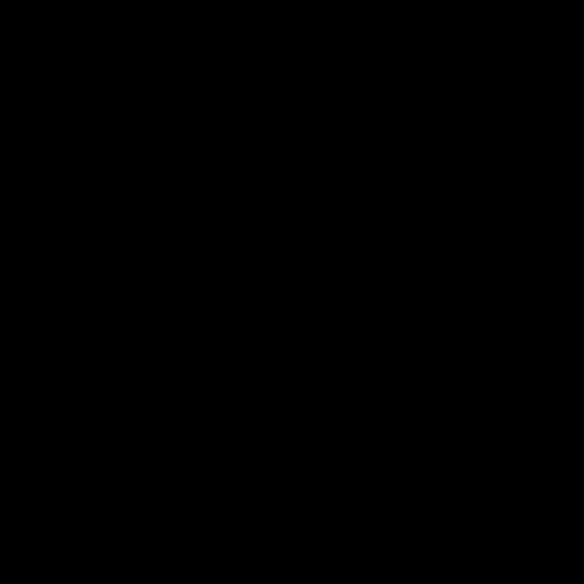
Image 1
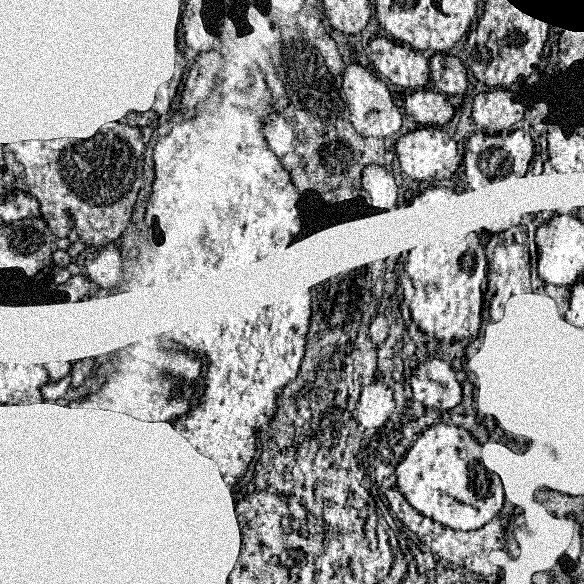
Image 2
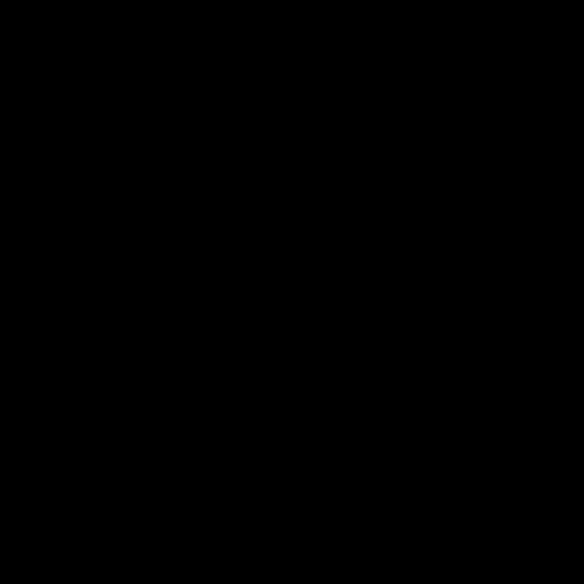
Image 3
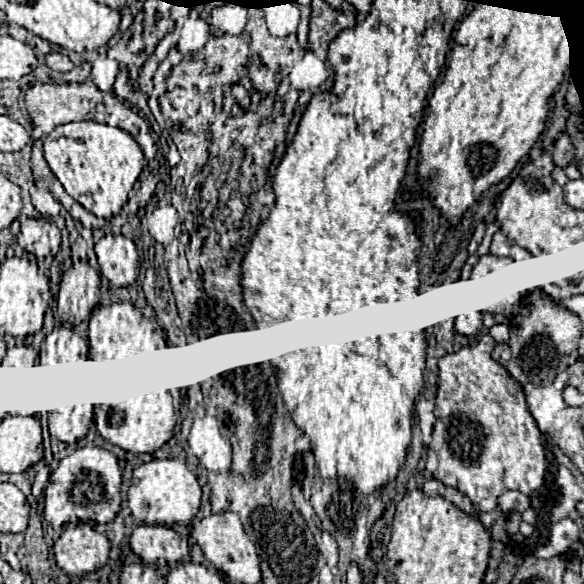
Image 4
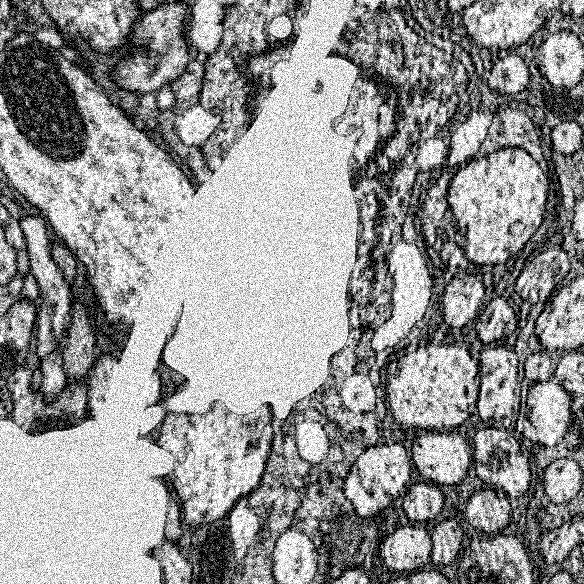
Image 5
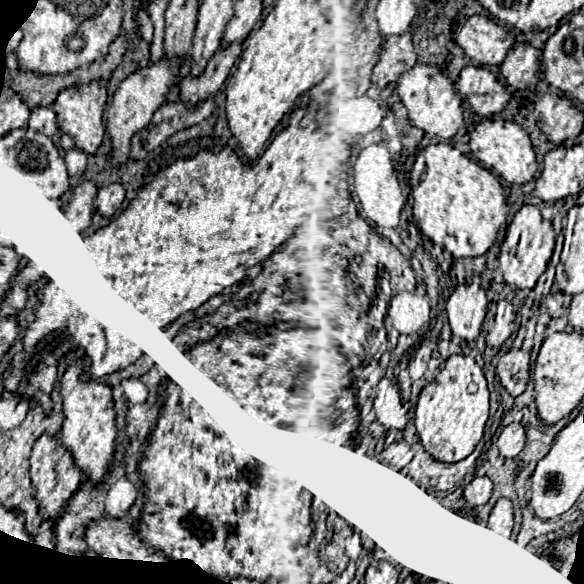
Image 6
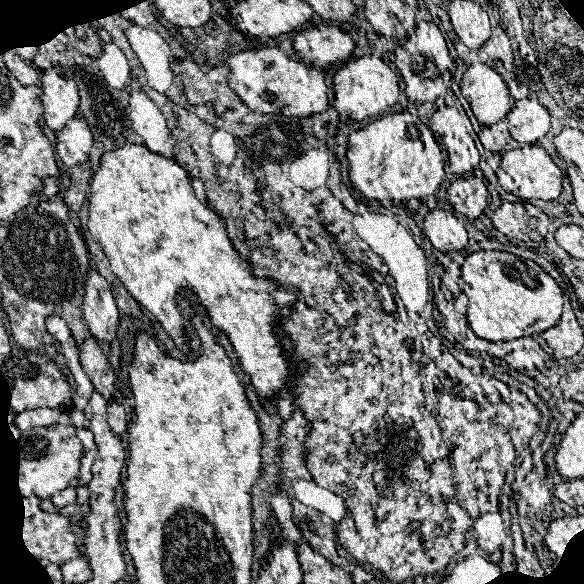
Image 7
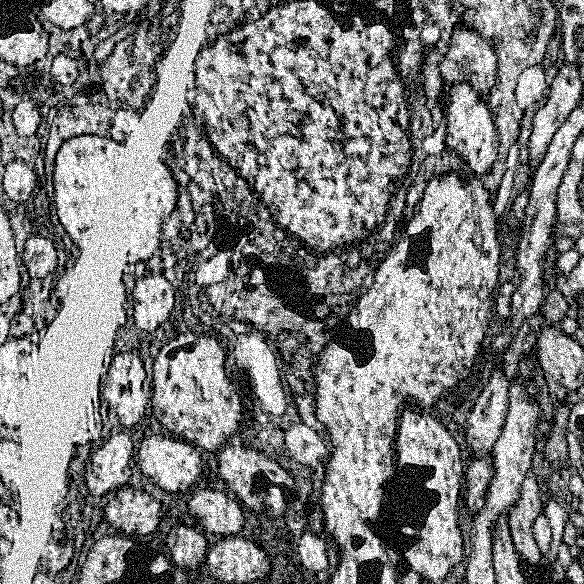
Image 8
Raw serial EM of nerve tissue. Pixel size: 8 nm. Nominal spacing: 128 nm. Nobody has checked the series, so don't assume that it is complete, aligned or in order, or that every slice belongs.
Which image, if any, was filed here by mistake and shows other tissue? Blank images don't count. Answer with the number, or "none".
none

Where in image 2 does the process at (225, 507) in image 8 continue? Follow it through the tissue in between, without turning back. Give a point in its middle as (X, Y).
(429, 107)

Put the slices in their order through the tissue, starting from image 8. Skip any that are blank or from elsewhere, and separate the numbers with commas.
8, 6, 5, 7, 2, 4

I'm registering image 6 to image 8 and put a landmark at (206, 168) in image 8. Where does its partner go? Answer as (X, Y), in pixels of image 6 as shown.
(383, 411)

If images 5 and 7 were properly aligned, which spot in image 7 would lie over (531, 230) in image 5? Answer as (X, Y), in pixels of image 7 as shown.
(522, 259)

